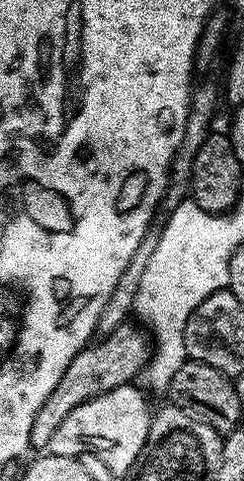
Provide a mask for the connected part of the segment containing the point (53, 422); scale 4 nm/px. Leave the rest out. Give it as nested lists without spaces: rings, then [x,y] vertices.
[[[133,322],[121,324],[115,330],[111,330],[111,334],[101,336],[79,354],[75,354],[75,358],[71,358],[71,366],[67,366],[67,370],[63,370],[63,378],[59,378],[59,386],[55,386],[51,394],[47,394],[47,402],[39,406],[39,414],[35,414],[35,422],[31,422],[30,449],[48,449],[51,434],[59,430],[63,418],[67,418],[67,414],[71,414],[75,406],[81,406],[83,402],[87,402],[92,396],[98,396],[100,392],[136,381],[144,373],[151,349],[149,349],[150,337],[146,329],[141,328],[136,328]]]

